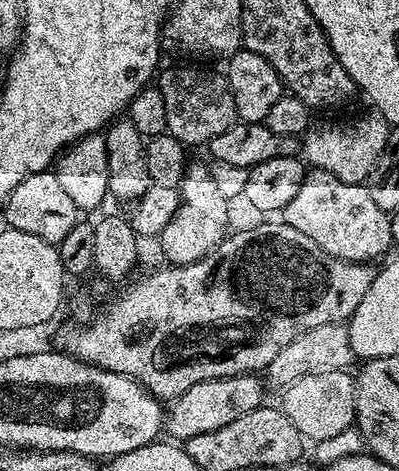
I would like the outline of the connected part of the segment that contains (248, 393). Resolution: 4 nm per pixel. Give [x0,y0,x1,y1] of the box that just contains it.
[166,373,264,441]

